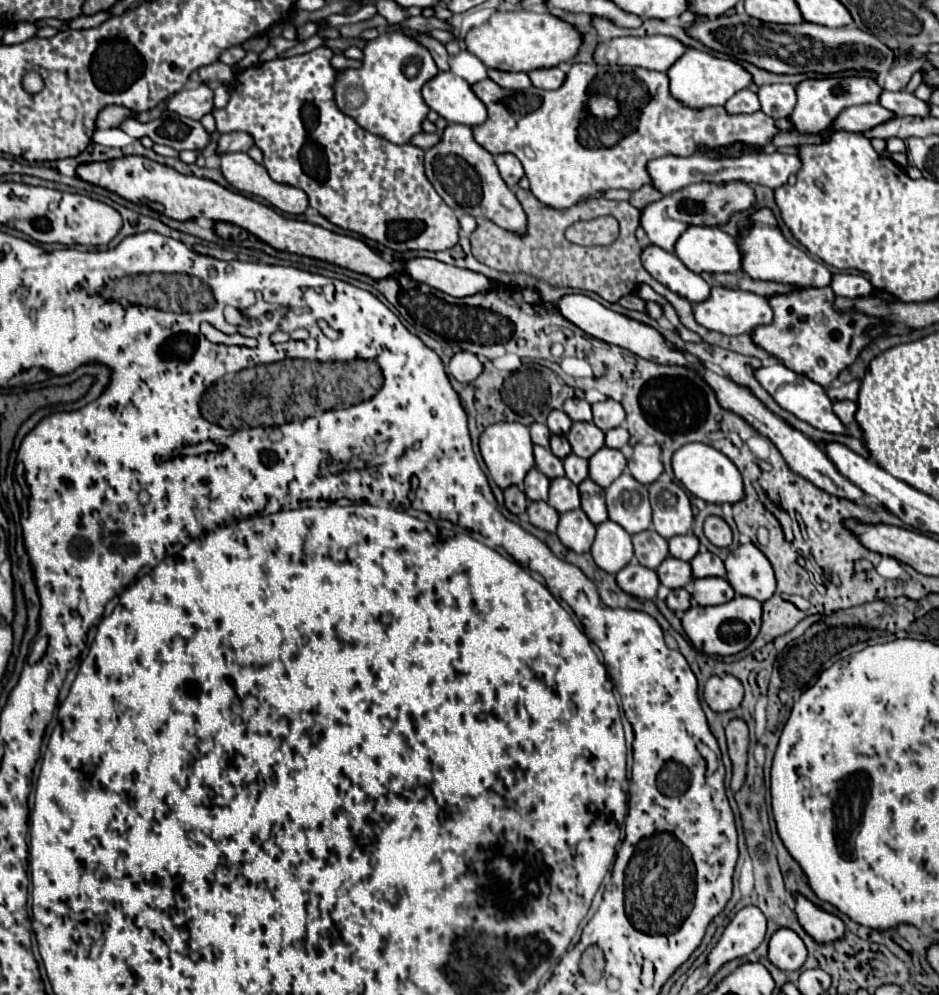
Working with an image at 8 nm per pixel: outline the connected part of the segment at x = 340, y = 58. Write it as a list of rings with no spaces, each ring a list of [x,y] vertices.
[[[337,54],[332,57],[331,65],[333,65],[335,69],[342,69],[346,67],[359,69],[363,63],[361,63],[361,61],[348,59],[343,54]]]

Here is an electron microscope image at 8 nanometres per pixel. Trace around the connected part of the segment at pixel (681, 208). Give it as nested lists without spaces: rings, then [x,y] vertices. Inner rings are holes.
[[[731,181],[725,185],[693,183],[655,203],[649,203],[641,211],[641,227],[645,229],[645,233],[653,245],[657,245],[665,251],[673,251],[675,241],[689,225],[709,225],[709,227],[723,225],[723,223],[727,223],[727,219],[733,211],[751,209],[753,203],[755,203],[755,195],[743,181]]]

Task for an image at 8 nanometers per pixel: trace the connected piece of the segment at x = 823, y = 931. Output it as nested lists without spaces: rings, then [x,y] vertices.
[[[795,895],[795,913],[797,913],[801,927],[817,943],[835,943],[835,939],[843,939],[843,933],[845,933],[843,921],[815,907],[803,895]]]

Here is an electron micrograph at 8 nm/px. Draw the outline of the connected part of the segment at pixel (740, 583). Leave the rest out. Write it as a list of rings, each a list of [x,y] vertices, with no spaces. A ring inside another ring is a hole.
[[[739,545],[725,559],[727,581],[735,593],[767,601],[775,593],[775,575],[769,559],[753,545]]]

